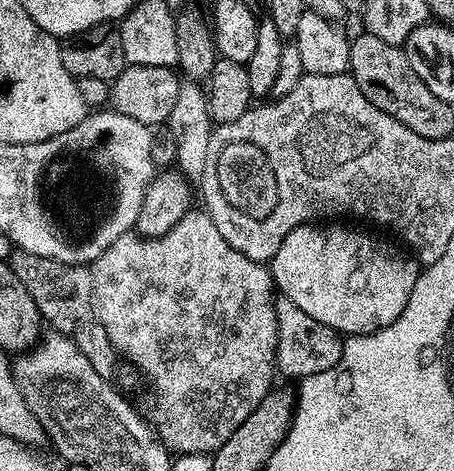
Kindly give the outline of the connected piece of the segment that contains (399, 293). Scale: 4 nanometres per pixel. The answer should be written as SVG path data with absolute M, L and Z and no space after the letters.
M312 221L293 229L293 233L289 233L289 237L281 241L281 249L277 249L277 253L269 260L271 275L275 279L278 294L293 301L293 305L313 317L313 321L329 325L344 337L368 335L401 317L411 300L421 271L414 258L406 254L403 256L385 240L378 239L375 235L366 235L363 231L354 231L351 227L335 226L339 225L320 225Z

